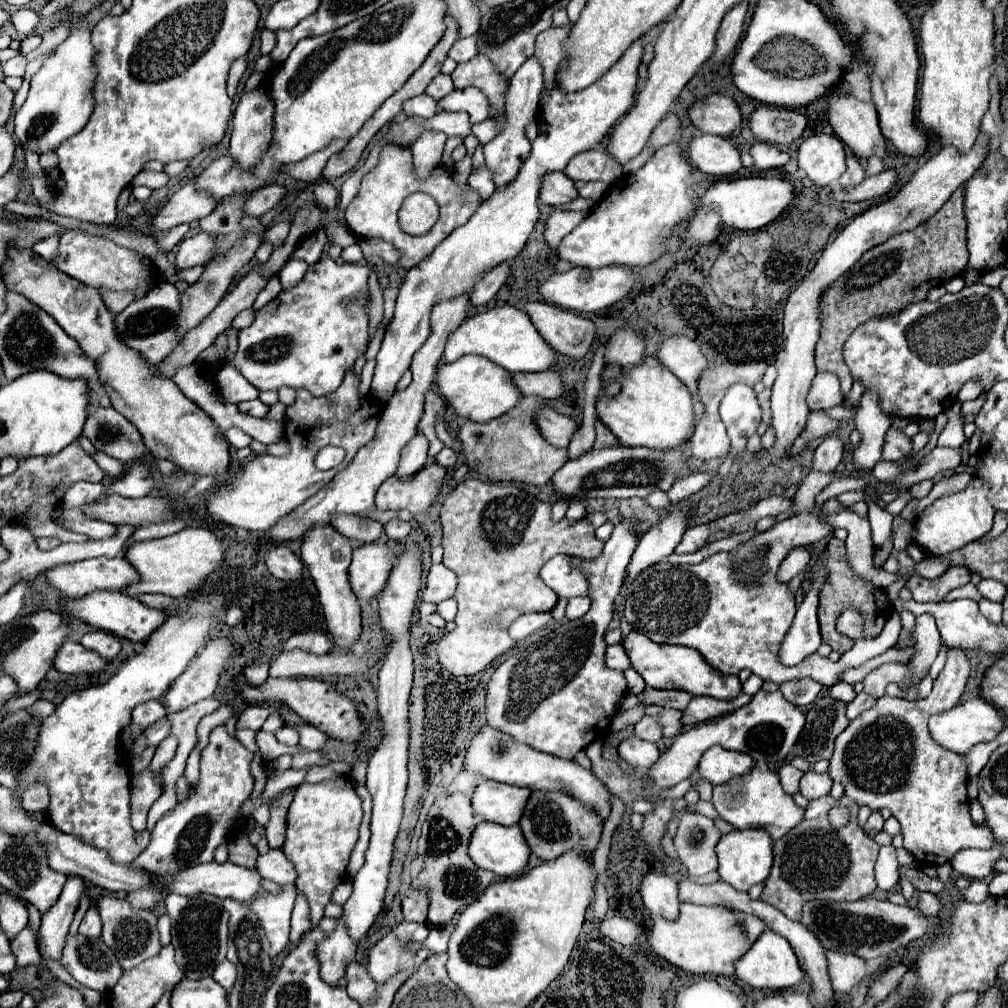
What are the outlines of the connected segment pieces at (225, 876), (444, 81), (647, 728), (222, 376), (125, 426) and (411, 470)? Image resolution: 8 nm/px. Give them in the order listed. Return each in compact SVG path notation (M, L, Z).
M230 861L226 863L200 863L194 867L188 867L184 871L180 871L174 879L172 885L168 885L170 893L178 893L178 895L186 895L186 897L194 897L200 893L210 893L216 895L220 899L236 899L236 901L250 901L252 897L256 897L262 891L262 875L258 873L258 869L248 869L248 867L240 867L234 865Z
M438 73L438 75L428 83L428 87L426 87L426 93L428 93L430 97L434 97L436 101L442 99L444 95L452 93L452 91L454 91L452 77L450 77L450 75L444 75L444 73Z
M642 717L636 725L634 725L634 735L638 739L644 739L644 741L660 741L662 739L662 731L660 731L660 725L654 717Z
M224 365L218 373L216 373L216 387L220 391L220 395L230 401L230 403L240 403L246 399L256 399L258 397L258 389L252 387L232 365Z
M88 405L84 435L92 441L96 449L124 463L136 461L146 453L138 429L128 419L124 419L124 415L120 415L114 407Z
M414 435L414 439L410 439L400 453L394 477L410 479L412 475L416 475L416 471L420 471L426 465L426 461L428 461L428 441L422 435Z

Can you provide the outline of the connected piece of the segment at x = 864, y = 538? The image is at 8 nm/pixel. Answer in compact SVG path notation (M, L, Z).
M816 505L814 509L810 509L810 513L818 515L832 529L848 531L848 539L846 539L848 561L850 561L854 573L860 575L864 581L886 589L888 585L892 585L900 579L898 575L886 573L884 569L874 569L874 563L872 563L874 545L872 545L872 537L870 537L870 523L862 521L862 517L856 515L852 511L852 507L842 505L842 511L828 513L824 505Z

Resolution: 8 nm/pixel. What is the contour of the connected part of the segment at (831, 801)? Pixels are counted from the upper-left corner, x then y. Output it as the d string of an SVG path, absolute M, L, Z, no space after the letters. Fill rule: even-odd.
M832 795L810 801L804 821L794 827L790 835L774 841L774 865L768 879L764 881L760 899L780 909L788 919L800 921L800 909L810 899L856 901L870 895L876 889L876 885L873 885L874 865L880 847L866 831L862 831L856 815L858 805L846 795L838 801ZM834 805L846 805L852 811L850 823L842 829L834 829L828 821L828 811Z

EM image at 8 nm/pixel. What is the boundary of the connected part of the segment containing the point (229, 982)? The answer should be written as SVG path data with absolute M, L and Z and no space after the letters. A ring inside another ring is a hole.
M224 959L224 961L216 967L216 971L214 971L212 977L214 977L226 991L230 991L230 989L234 987L234 981L236 981L236 965L230 963L228 959Z

